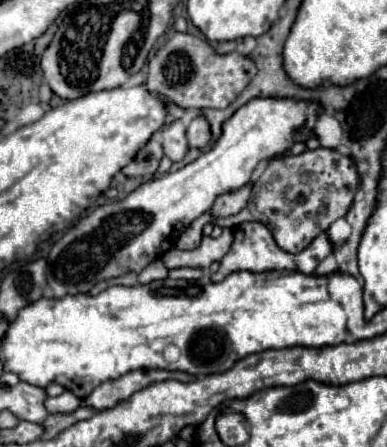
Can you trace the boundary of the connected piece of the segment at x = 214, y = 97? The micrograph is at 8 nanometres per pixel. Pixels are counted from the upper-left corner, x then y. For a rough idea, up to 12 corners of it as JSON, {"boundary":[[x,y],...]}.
{"boundary":[[175,33],[149,61],[147,89],[183,109],[225,109],[257,73]]}

